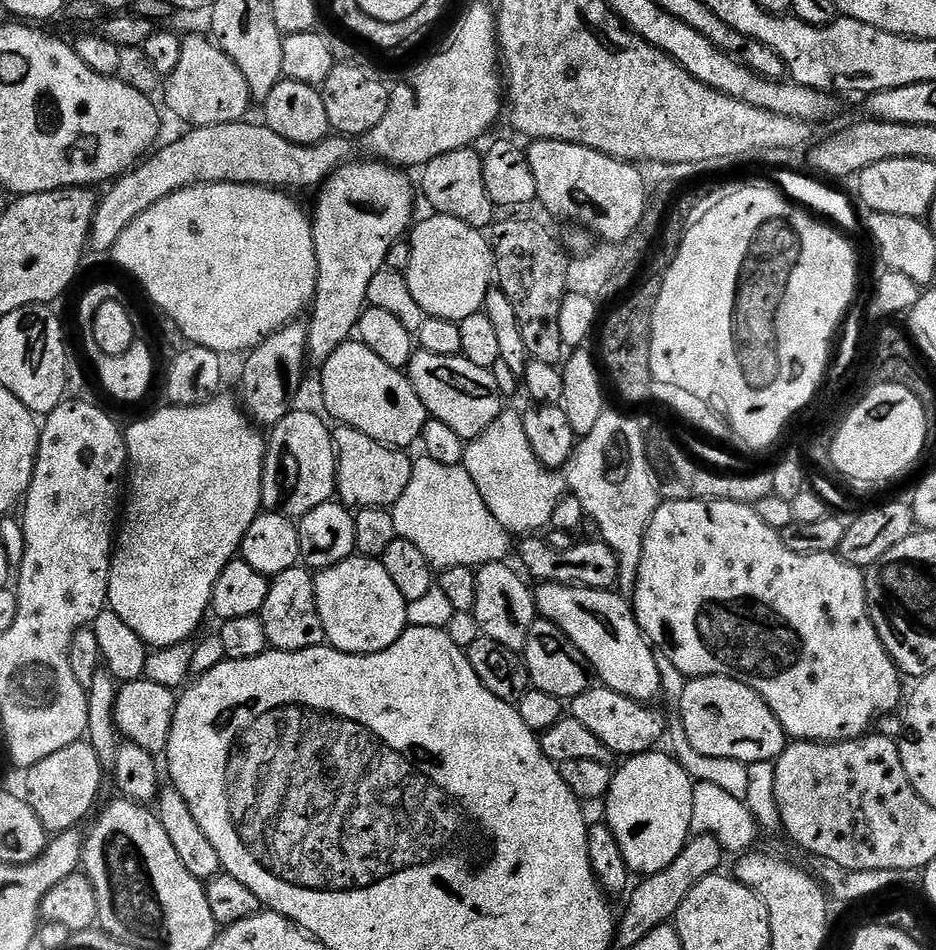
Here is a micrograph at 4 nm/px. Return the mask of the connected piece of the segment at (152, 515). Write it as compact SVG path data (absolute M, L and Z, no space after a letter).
M217 395L207 400L205 404L189 408L164 406L161 412L156 412L153 416L146 417L145 420L134 421L124 432L124 441L128 451L126 484L127 487L128 484L132 487L132 493L129 496L127 493L126 503L122 508L122 523L118 528L118 539L114 544L112 569L108 575L107 607L114 614L118 614L118 618L122 618L122 622L126 622L126 626L130 626L130 630L134 630L134 634L138 634L138 638L142 638L142 642L152 650L169 648L193 639L191 636L199 630L204 615L212 608L214 586L222 570L226 570L226 566L237 559L246 530L250 530L250 526L262 512L262 470L264 469L266 440L261 429L248 419L248 413L243 407L233 397L232 401L230 397L224 395Z

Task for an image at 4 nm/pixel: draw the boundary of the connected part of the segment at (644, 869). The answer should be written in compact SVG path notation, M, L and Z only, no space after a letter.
M649 750L627 757L621 763L624 765L615 769L606 797L606 823L621 847L628 871L641 872L644 878L666 870L693 835L693 777L688 777L687 770L674 757L660 751Z

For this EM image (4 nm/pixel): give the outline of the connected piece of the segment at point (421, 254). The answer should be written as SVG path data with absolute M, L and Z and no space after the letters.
M439 214L429 217L410 232L412 249L406 273L410 294L422 306L425 317L459 322L483 309L488 292L494 288L496 257L492 255L489 237L481 229L458 222L458 218Z

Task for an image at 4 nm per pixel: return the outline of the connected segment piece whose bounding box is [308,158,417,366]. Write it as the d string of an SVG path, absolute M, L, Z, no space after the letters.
M364 158L368 160L356 160L345 162L324 181L319 189L320 197L316 200L316 216L311 217L312 237L314 238L314 250L316 251L316 261L318 262L318 282L316 283L316 297L313 298L310 305L310 313L312 312L312 320L308 324L308 358L309 361L316 366L322 366L330 358L330 354L334 354L334 350L338 350L338 346L348 343L353 339L354 333L359 326L359 320L363 316L363 312L369 307L368 291L370 290L370 281L374 279L374 274L378 274L378 270L382 270L388 262L388 255L395 244L401 243L405 239L406 233L413 227L412 207L416 204L417 193L414 191L414 184L403 176L405 173L399 167L383 163L375 158Z

